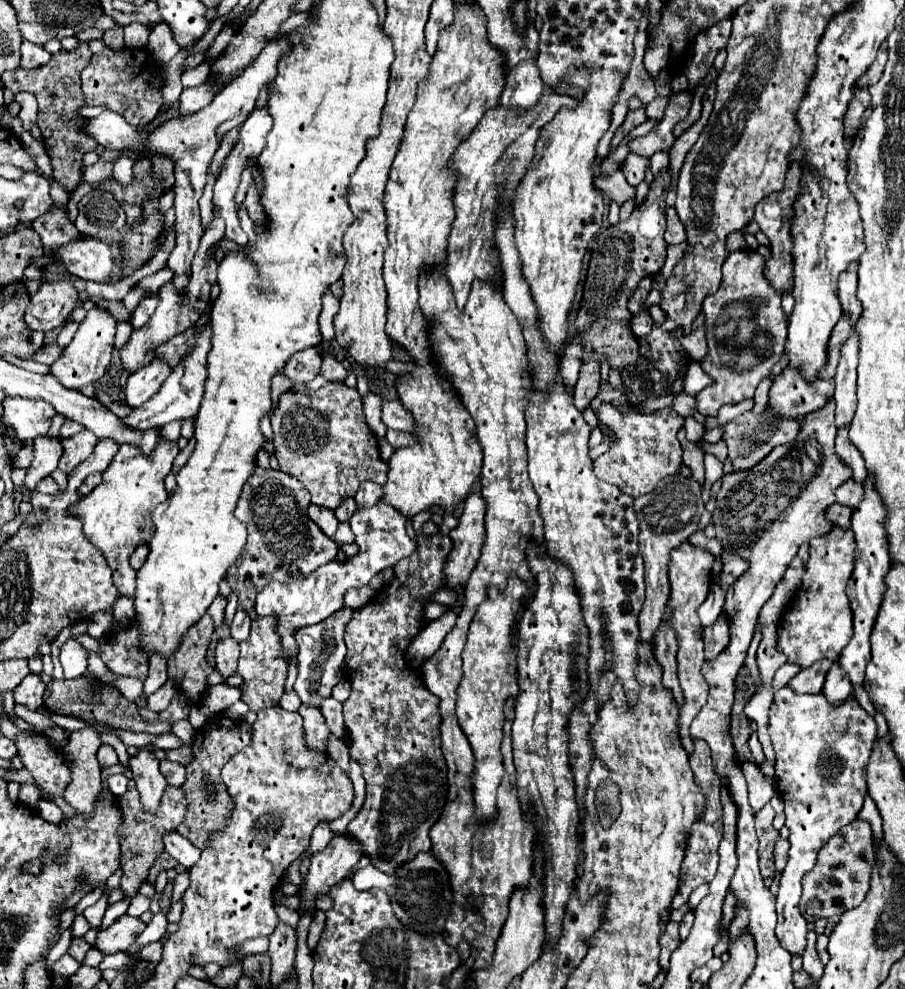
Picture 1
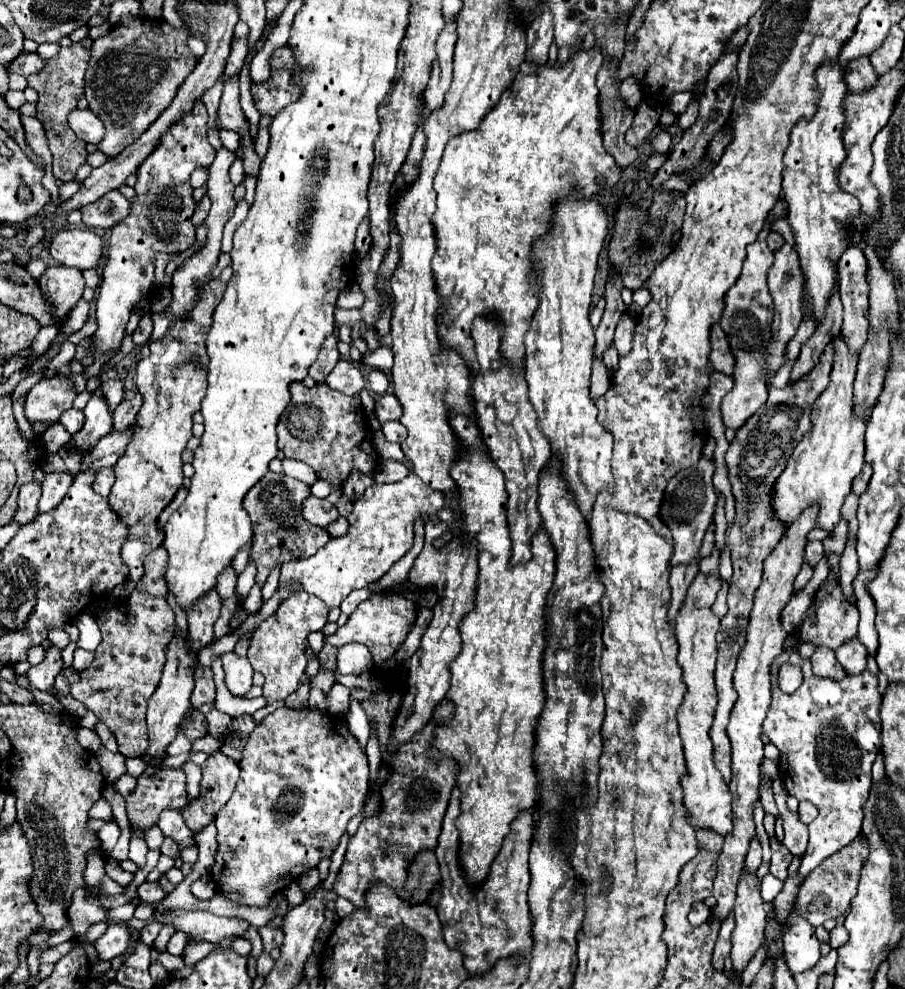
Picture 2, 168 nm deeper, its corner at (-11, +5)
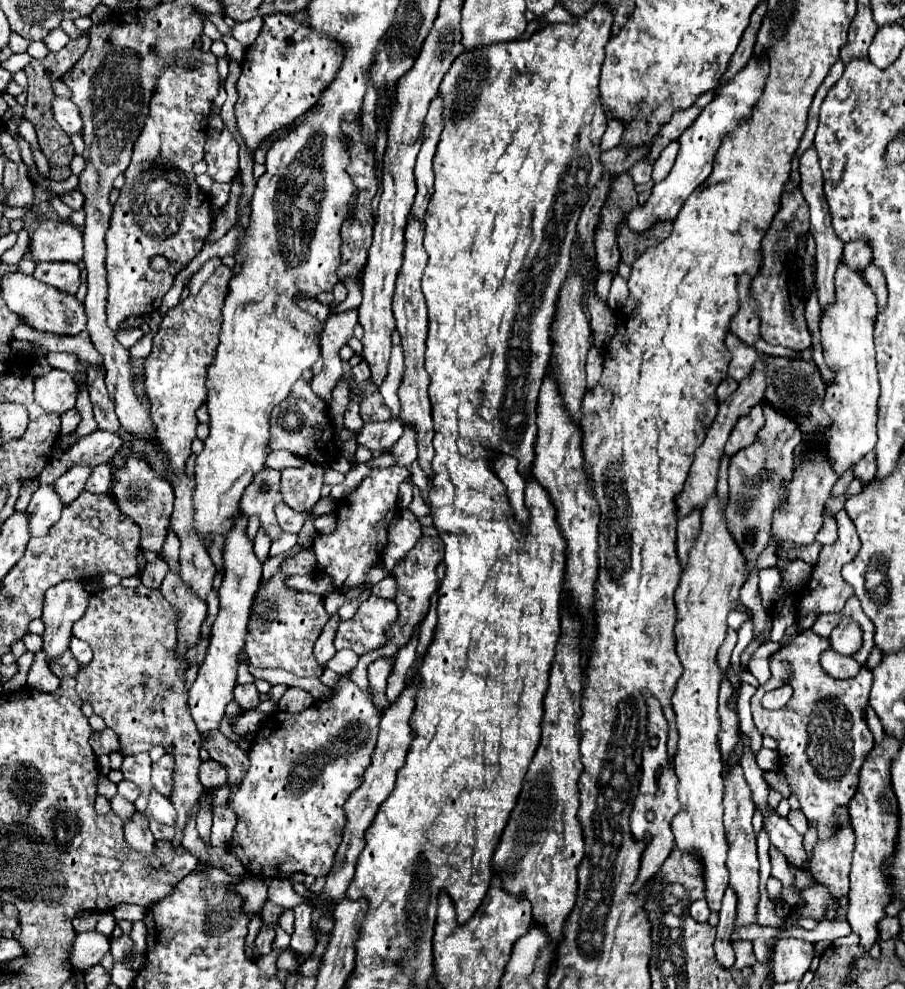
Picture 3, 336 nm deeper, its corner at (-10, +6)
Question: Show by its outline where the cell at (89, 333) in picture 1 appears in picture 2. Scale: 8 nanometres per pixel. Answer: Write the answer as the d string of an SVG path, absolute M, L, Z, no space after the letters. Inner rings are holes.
M198 100L192 112L184 116L184 120L176 122L168 130L168 134L162 136L158 148L138 168L136 172L138 182L134 186L136 198L132 200L132 210L124 222L112 228L110 248L106 254L106 264L96 302L98 330L88 346L90 354L110 356L120 348L132 306L140 298L152 296L150 286L154 282L156 254L184 252L194 244L196 228L192 226L190 218L194 214L196 202L192 200L190 174L196 168L210 166L216 156L214 148L206 138L206 122L208 122L206 106L204 102Z

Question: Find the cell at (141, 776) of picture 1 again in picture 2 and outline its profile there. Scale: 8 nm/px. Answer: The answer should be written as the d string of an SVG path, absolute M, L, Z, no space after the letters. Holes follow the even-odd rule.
M174 636L170 646L168 646L168 652L166 652L166 666L164 666L164 672L162 672L162 680L156 688L156 692L152 694L152 698L148 700L148 752L144 752L142 760L154 760L156 756L164 756L166 754L166 748L168 744L176 738L176 730L178 730L178 724L182 722L184 714L190 710L190 694L192 694L192 688L194 688L194 680L192 680L192 666L196 664L196 658L188 654L186 650L186 644L184 644L184 638L182 636Z

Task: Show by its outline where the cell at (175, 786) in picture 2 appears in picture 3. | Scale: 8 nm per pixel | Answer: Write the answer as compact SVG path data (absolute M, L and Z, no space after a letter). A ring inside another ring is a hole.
M165 753L159 761L153 763L153 773L151 773L153 785L161 795L171 795L173 791L173 759L169 753Z

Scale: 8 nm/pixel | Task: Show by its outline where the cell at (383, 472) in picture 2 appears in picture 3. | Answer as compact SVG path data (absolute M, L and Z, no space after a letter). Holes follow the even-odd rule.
M405 425L405 431L403 431L401 439L393 445L393 457L397 459L397 465L409 467L417 459L415 447L417 447L417 443L415 443L415 431L411 431L411 427Z

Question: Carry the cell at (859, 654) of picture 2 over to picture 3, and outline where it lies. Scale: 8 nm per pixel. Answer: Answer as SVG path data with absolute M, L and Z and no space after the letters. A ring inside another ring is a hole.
M841 619L841 623L833 629L829 641L833 651L841 655L853 655L861 647L861 627L853 619Z

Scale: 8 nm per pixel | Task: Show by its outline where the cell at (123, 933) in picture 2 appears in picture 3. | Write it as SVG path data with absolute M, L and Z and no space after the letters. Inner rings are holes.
M99 931L77 933L75 943L71 943L69 959L75 971L85 971L91 965L97 965L99 959L109 951L109 937Z

